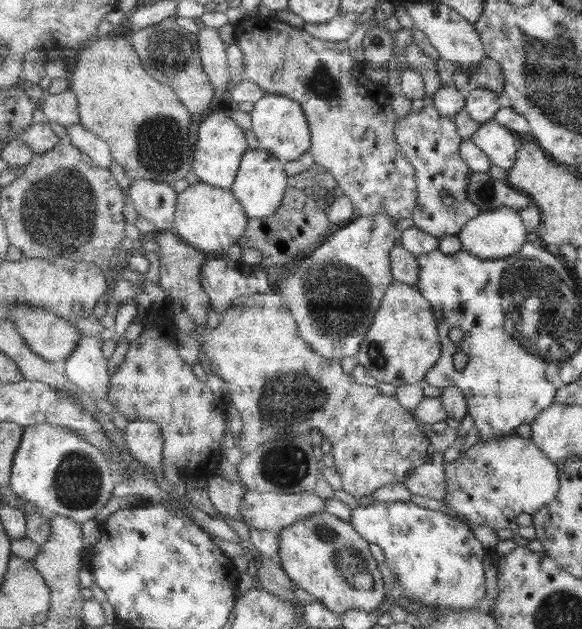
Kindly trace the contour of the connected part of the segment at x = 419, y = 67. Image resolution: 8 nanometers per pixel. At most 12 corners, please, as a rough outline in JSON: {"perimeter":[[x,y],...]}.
{"perimeter":[[417,43],[404,50],[408,67],[423,77],[426,93],[444,86],[436,60]]}

